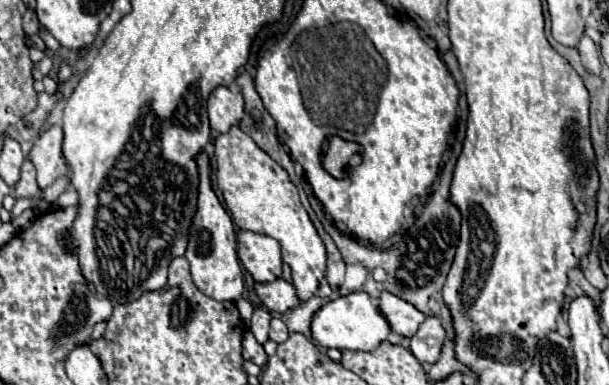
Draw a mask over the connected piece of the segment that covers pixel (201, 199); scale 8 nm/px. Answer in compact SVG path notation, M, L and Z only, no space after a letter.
M200 151L196 155L196 167L198 167L198 207L190 225L190 239L186 247L186 259L190 261L192 281L204 295L216 301L238 301L244 291L244 279L236 255L234 223L212 189L212 179L210 179L212 169L206 151Z

